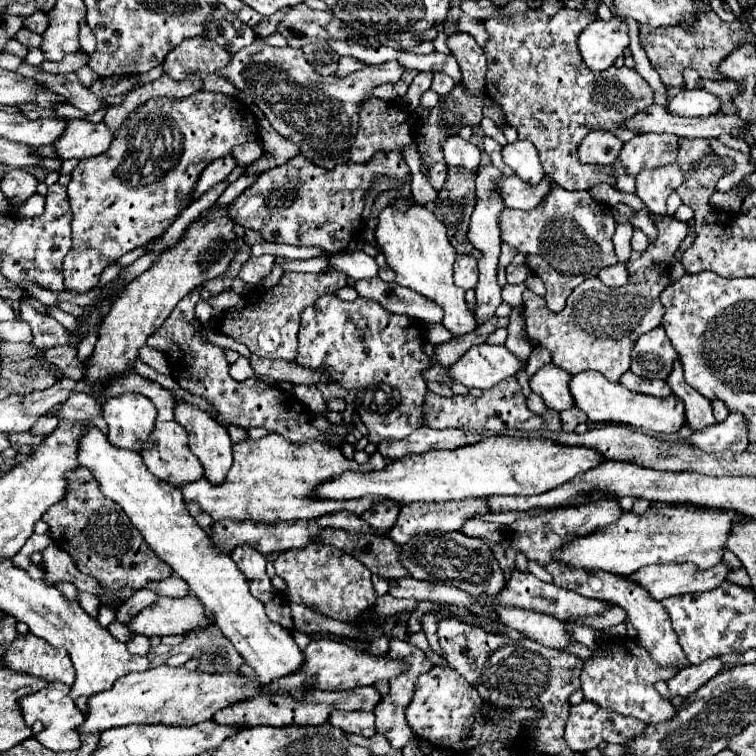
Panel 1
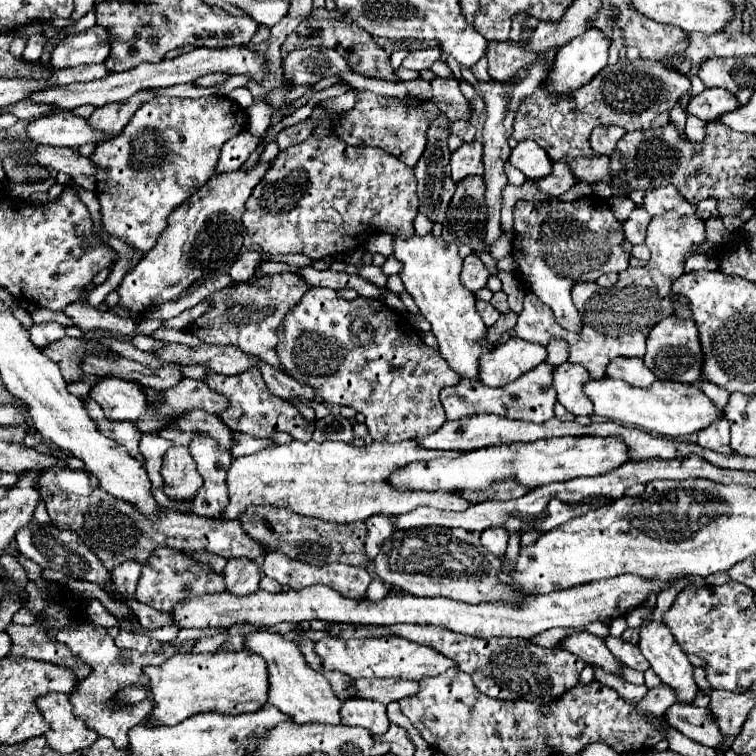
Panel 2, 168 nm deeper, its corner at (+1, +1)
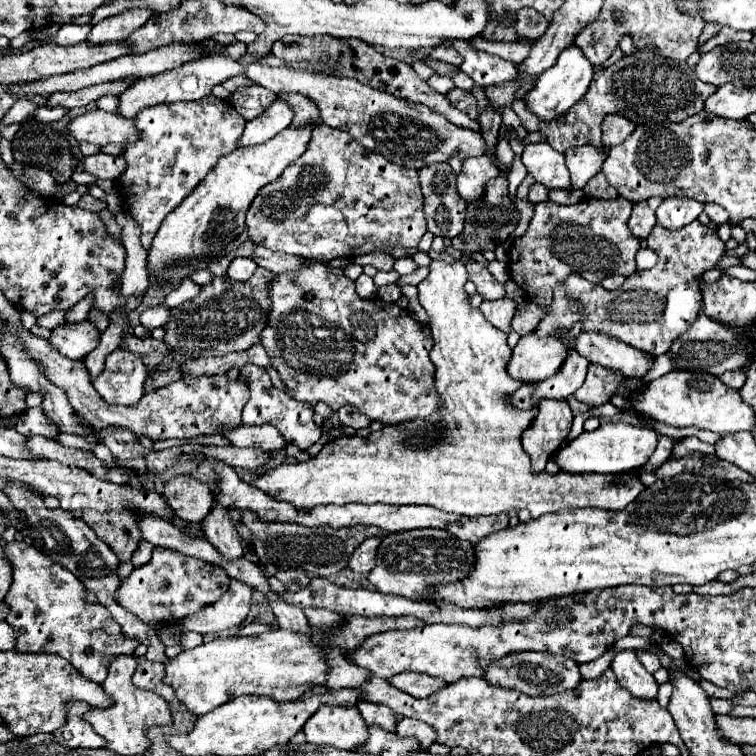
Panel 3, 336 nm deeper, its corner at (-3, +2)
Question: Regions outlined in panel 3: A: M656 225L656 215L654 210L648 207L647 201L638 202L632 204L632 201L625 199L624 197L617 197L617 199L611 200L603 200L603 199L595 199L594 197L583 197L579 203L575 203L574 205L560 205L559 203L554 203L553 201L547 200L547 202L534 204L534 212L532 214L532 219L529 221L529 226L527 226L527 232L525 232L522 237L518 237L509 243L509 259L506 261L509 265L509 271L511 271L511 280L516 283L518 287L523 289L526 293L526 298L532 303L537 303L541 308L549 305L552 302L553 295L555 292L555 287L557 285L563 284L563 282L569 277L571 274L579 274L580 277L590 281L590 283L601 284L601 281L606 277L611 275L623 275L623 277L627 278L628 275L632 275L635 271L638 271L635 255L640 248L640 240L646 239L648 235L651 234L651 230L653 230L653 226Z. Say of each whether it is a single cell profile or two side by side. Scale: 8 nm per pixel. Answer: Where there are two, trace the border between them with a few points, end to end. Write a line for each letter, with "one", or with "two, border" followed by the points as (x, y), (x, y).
A: two, border (633, 204), (626, 225), (639, 240)

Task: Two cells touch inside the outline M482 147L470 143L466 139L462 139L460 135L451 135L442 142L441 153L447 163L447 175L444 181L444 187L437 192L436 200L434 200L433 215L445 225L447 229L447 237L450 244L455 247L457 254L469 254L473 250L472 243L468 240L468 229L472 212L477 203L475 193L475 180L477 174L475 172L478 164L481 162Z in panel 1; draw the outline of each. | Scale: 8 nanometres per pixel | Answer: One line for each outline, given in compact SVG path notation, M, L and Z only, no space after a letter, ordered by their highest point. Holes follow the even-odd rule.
M451 135L442 142L441 153L447 165L467 167L471 171L481 162L482 147L462 139L460 135Z
M447 165L444 187L434 200L433 215L445 225L457 254L469 254L473 250L467 233L477 203L476 177L476 172L467 167Z

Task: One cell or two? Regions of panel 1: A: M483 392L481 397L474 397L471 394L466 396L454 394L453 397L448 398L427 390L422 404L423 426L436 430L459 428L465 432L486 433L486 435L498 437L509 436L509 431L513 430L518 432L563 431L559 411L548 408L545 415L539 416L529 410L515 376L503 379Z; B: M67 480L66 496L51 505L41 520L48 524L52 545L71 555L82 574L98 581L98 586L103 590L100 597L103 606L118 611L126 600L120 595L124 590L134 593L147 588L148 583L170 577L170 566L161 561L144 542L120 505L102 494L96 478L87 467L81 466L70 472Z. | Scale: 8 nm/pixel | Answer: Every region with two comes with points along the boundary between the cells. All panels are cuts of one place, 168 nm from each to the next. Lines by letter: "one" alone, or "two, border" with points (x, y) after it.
A: one
B: one

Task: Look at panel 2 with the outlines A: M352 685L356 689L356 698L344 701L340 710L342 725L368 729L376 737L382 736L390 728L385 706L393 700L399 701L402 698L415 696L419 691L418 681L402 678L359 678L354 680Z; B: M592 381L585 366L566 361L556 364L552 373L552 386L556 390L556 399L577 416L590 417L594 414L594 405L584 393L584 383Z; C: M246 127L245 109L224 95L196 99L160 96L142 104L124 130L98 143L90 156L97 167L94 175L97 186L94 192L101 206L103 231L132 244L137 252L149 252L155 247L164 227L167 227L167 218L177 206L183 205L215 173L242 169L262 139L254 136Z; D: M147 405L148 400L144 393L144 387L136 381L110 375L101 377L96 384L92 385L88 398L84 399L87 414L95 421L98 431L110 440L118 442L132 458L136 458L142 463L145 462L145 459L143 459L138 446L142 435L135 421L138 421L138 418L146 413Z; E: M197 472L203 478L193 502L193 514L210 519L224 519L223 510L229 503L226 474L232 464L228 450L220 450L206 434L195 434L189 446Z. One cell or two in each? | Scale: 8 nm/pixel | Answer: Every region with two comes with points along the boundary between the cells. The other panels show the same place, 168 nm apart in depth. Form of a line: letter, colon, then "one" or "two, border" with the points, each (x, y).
A: two, border (356, 697), (374, 699), (385, 705)
B: one
C: two, border (245, 129), (231, 137), (220, 148), (215, 167), (216, 172)
D: two, border (88, 398), (90, 397), (102, 409), (103, 413), (112, 420), (134, 421)
E: one

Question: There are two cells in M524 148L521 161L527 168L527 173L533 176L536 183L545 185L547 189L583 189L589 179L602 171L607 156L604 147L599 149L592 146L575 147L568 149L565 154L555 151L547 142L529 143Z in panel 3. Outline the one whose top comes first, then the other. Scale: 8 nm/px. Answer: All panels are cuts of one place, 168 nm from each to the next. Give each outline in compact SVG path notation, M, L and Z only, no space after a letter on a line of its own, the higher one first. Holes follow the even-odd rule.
M547 142L529 143L524 148L521 161L536 183L545 185L547 189L570 189L565 154L555 151Z
M582 146L568 149L565 157L570 172L570 189L583 189L589 179L602 171L606 156L604 147L596 149L592 146Z

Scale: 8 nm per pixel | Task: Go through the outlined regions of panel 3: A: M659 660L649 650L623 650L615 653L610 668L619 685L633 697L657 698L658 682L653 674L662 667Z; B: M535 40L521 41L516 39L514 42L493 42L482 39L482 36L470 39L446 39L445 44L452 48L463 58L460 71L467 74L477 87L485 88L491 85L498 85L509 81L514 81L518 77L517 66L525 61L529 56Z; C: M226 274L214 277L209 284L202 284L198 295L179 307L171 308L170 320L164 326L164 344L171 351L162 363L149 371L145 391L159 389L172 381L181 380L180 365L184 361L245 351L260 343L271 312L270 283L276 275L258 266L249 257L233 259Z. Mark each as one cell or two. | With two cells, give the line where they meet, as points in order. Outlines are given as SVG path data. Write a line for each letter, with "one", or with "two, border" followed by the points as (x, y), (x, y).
A: two, border (635, 651), (634, 655), (636, 658), (652, 674)
B: two, border (472, 40), (471, 42), (477, 48), (493, 52), (516, 66)
C: two, border (257, 265), (246, 280), (232, 280), (225, 276)

